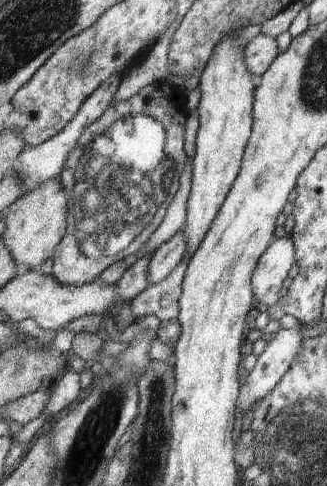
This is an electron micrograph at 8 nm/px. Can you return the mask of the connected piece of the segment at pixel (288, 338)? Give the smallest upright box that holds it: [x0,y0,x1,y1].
[235,327,304,415]

